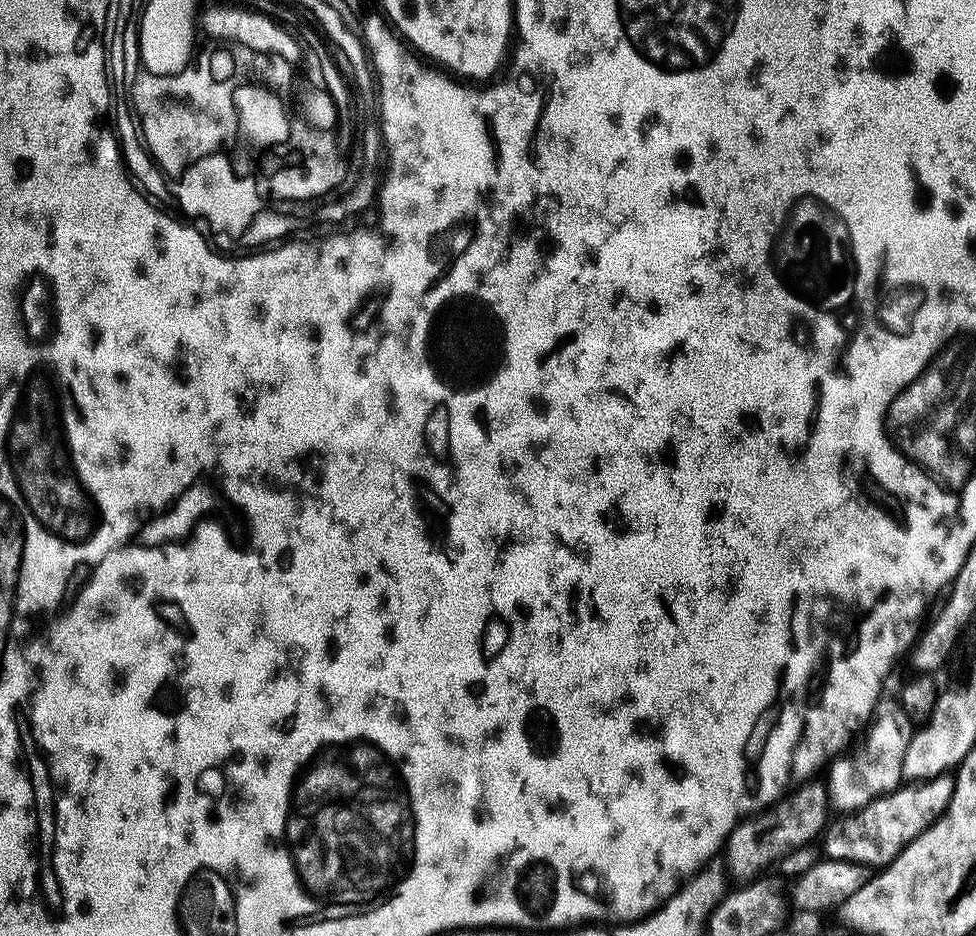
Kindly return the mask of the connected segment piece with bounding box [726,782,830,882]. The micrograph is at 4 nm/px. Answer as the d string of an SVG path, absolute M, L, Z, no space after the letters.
M810 782L810 800L806 800L806 790L797 787L791 794L775 801L767 810L753 815L752 824L741 822L736 825L726 841L728 864L726 872L736 882L751 882L771 866L775 860L780 860L791 848L800 848L812 839L819 837L825 831L826 821L830 813L828 800L812 800L812 782Z

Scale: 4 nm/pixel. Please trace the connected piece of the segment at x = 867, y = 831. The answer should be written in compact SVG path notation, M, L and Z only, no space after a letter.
M945 774L932 780L925 780L919 786L901 786L895 792L888 792L877 800L871 800L857 812L833 819L823 833L823 855L829 860L849 860L865 866L887 866L918 834L922 834L939 818L952 801L955 779Z

